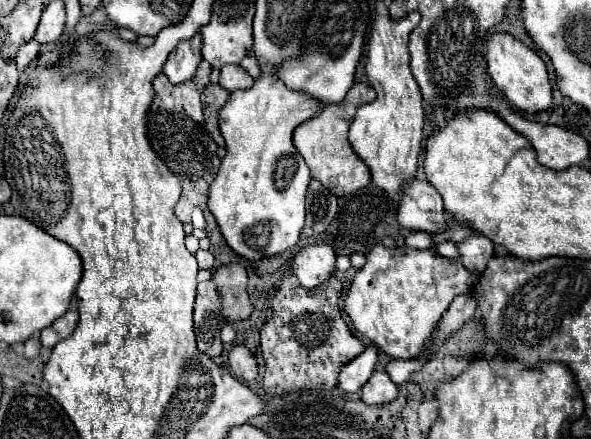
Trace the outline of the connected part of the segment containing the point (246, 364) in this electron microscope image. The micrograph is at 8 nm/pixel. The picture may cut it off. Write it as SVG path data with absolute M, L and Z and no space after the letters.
M233 345L227 353L227 365L231 373L245 383L251 383L257 377L257 363L253 359L253 353L245 345Z

